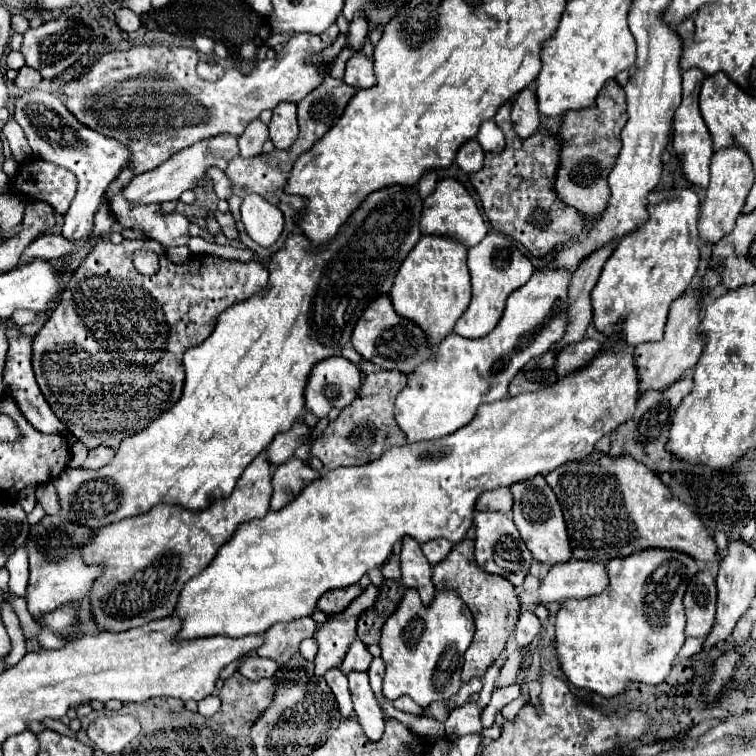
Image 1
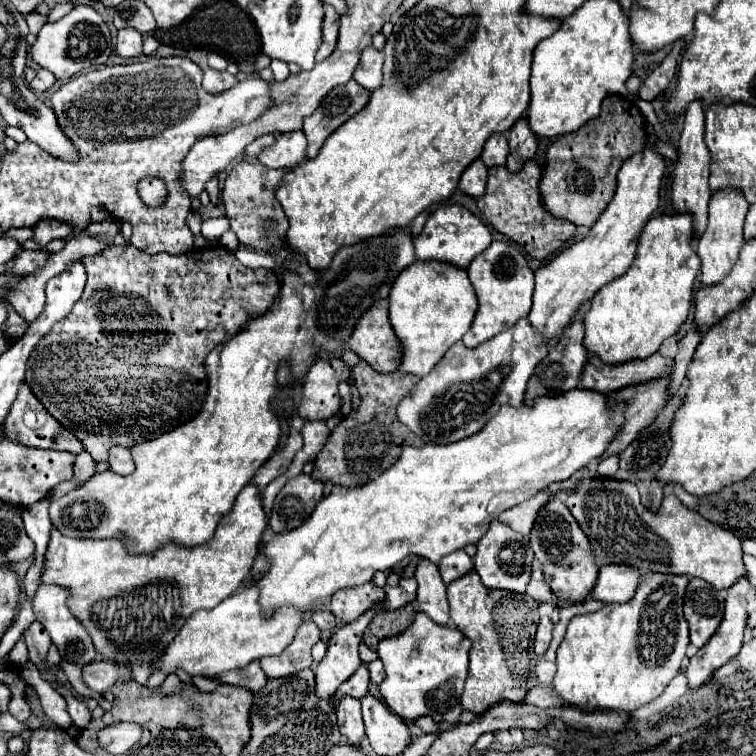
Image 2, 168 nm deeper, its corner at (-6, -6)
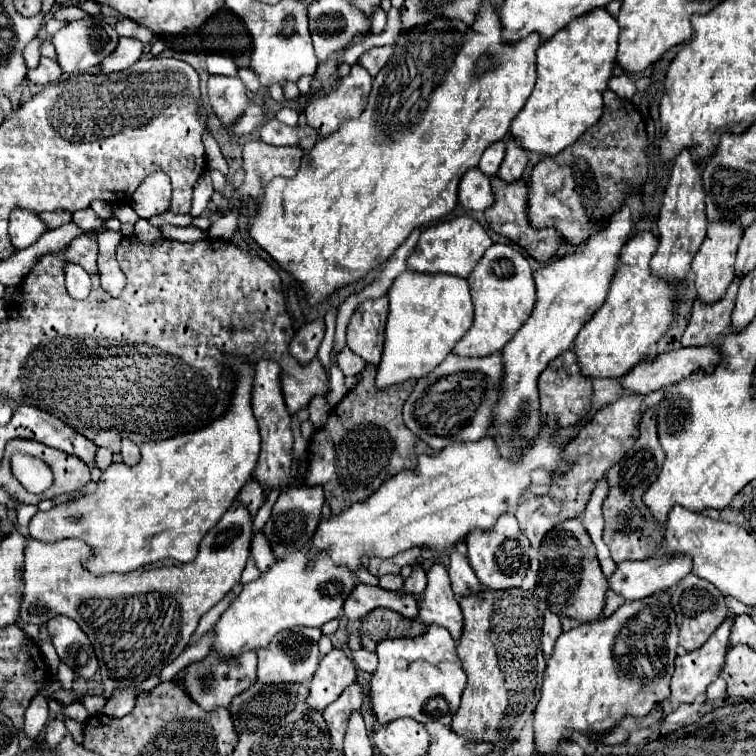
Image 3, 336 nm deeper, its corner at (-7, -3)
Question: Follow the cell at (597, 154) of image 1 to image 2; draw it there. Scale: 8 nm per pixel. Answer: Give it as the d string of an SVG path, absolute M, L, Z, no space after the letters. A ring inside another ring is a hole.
M607 96L601 104L601 114L583 124L583 132L577 130L563 134L551 142L547 150L545 174L539 186L545 208L553 216L591 228L613 198L617 170L621 168L623 160L643 148L645 136L645 118L639 106L627 98Z

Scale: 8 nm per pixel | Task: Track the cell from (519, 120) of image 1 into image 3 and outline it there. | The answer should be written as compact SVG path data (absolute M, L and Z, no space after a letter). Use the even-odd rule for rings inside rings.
M508 139L506 157L504 157L502 165L500 165L498 177L502 181L506 181L506 183L512 183L512 181L522 177L526 163L528 163L528 153L524 149L520 149L520 145L514 139Z

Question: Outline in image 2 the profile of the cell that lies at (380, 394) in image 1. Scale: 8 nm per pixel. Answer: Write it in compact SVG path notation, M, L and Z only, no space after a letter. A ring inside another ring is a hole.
M363 360L353 368L353 376L355 386L361 394L361 406L329 434L329 440L315 458L315 468L311 472L313 480L331 480L333 484L361 486L365 482L375 480L385 468L395 464L405 444L423 446L419 436L415 436L405 424L401 424L395 414L397 404L415 386L419 376L401 370L393 374L379 374Z

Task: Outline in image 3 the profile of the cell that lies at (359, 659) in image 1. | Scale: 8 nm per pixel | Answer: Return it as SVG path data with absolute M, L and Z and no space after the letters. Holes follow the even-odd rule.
M352 683L334 703L330 703L322 717L328 725L328 735L332 741L332 751L342 751L342 743L344 743L344 733L348 727L348 717L356 711L360 711L364 693L362 693L362 685L360 683Z

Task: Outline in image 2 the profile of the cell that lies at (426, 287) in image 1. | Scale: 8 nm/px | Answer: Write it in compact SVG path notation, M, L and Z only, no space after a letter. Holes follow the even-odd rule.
M411 264L407 266L395 280L391 294L389 294L389 318L395 328L395 334L403 342L403 372L425 376L431 372L431 368L443 358L443 354L463 338L463 334L471 328L473 316L477 312L477 296L469 282L465 268L451 268L451 264Z

